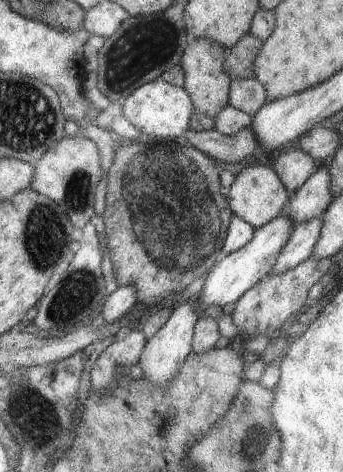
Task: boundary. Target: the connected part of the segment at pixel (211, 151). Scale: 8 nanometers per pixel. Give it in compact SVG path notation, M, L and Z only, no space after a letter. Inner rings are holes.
M251 126L233 135L220 134L214 128L201 131L188 128L182 136L186 137L192 147L224 166L240 162L260 149Z

